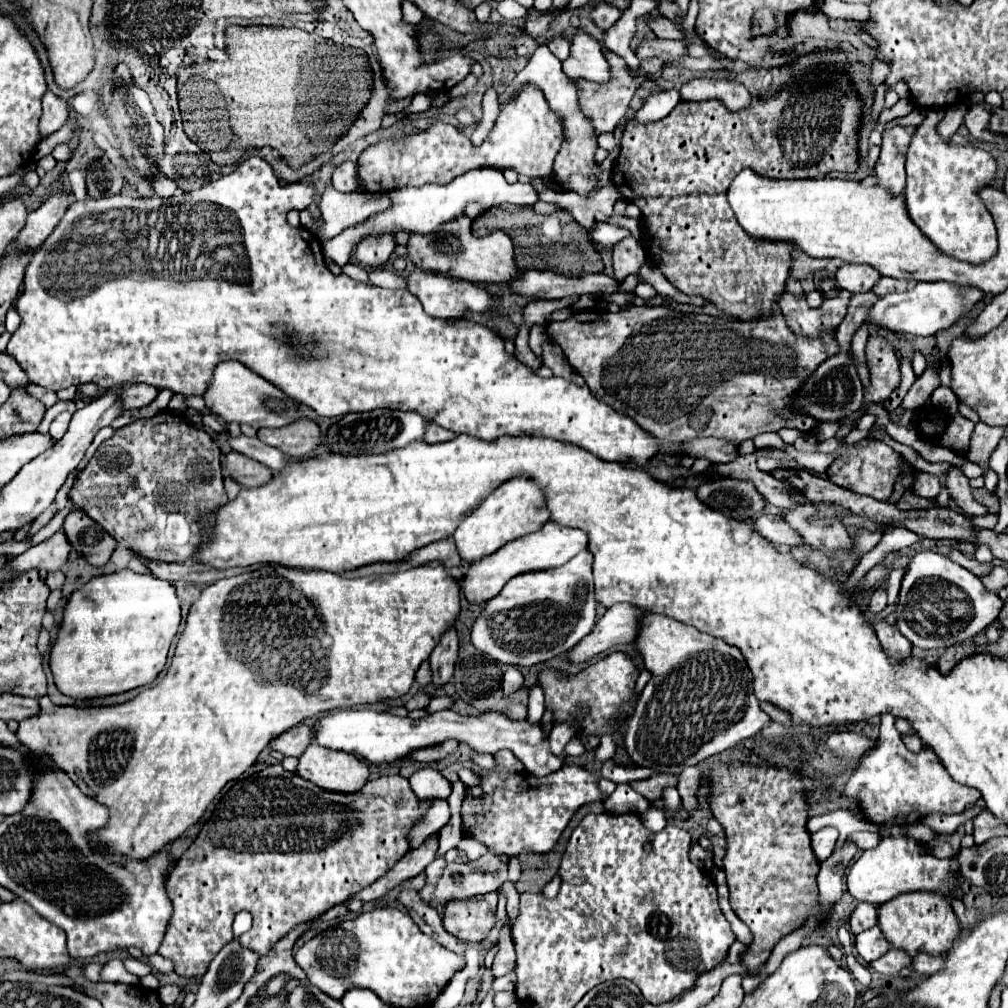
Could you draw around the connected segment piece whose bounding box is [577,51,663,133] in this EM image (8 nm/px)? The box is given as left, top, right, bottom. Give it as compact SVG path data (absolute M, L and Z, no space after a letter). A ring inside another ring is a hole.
M605 51L605 57L607 57L607 61L609 61L609 65L611 65L611 81L609 81L607 85L589 83L589 81L585 81L585 79L579 79L579 81L577 81L577 85L579 85L579 89L581 89L581 105L583 105L585 113L589 113L589 117L593 119L593 125L595 125L597 133L599 133L599 131L613 131L613 129L619 125L619 121L621 121L621 119L627 115L627 111L629 111L631 97L633 97L635 89L639 87L639 83L641 83L649 73L657 73L657 71L661 69L661 65L663 65L663 61L659 61L659 59L643 61L641 67L639 67L639 71L637 71L637 77L633 77L633 75L627 71L627 65L625 65L625 61L623 61L619 55L615 55L615 53L611 53L611 51Z

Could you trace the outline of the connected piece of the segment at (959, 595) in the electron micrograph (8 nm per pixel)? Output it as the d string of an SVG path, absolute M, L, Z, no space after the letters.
M925 549L915 553L907 563L899 601L895 605L895 617L901 635L907 637L915 649L929 651L969 641L999 617L1001 607L1003 601L999 595L987 591L977 575L945 555Z

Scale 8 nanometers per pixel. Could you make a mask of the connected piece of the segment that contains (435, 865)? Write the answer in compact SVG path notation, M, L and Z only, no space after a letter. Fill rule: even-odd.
M441 855L439 859L435 859L433 863L430 863L425 868L426 884L436 884L439 877L441 877L441 875L443 874L445 866L446 862L445 857L443 857L443 855Z

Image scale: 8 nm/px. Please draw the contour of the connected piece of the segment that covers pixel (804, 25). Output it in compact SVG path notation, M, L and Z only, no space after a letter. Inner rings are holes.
M799 13L793 19L791 37L785 41L785 47L803 43L811 51L835 49L839 45L839 33L829 27L829 21L815 17L815 13Z

